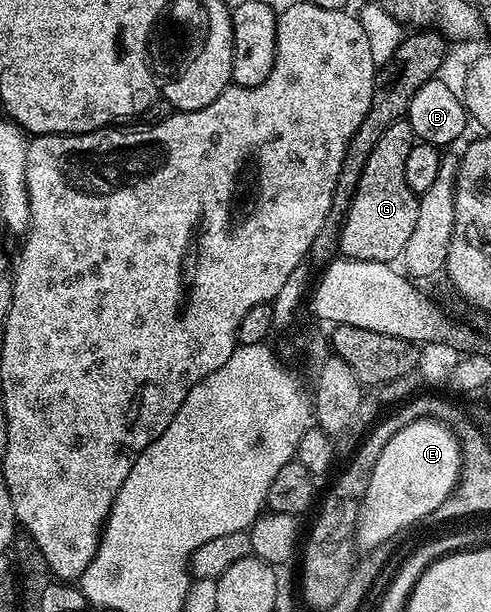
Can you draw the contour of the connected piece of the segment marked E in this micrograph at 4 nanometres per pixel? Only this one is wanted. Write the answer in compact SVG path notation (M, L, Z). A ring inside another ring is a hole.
M420 419L401 427L376 459L367 489L362 493L354 540L368 551L397 538L410 525L427 521L453 491L461 467L459 440L450 425Z

